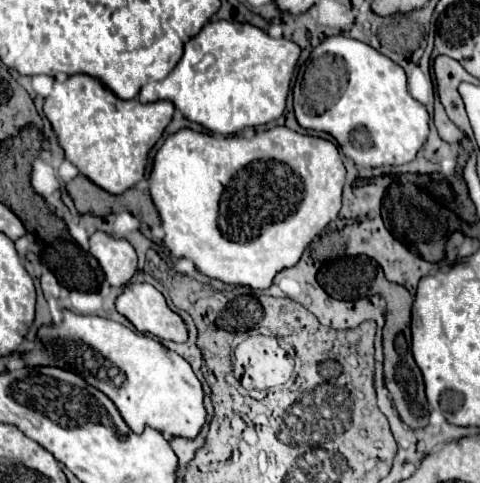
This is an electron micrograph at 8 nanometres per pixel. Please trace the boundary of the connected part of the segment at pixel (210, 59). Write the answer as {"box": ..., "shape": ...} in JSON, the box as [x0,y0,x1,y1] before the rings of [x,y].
{"box":[137,21,301,135],"shape":[[[229,21],[207,23],[199,31],[199,35],[195,35],[185,45],[183,57],[177,63],[177,67],[163,81],[145,83],[141,87],[137,99],[141,103],[153,103],[159,99],[171,101],[183,113],[183,117],[187,117],[189,121],[203,125],[211,133],[233,135],[245,127],[265,125],[265,123],[281,117],[281,113],[285,111],[285,101],[287,101],[287,93],[289,93],[289,85],[291,85],[291,77],[293,77],[293,69],[297,65],[299,53],[301,53],[301,49],[297,43],[293,43],[285,37],[273,39],[265,31],[261,31],[249,23],[229,23]]]}

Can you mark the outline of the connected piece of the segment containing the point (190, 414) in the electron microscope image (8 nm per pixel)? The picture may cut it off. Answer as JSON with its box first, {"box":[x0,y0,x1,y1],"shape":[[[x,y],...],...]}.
{"box":[23,309,207,439],"shape":[[[63,309],[59,325],[41,325],[37,329],[31,349],[23,351],[23,361],[25,367],[59,367],[85,377],[89,385],[115,403],[123,421],[135,433],[141,433],[143,427],[149,425],[167,439],[171,439],[171,435],[193,439],[207,419],[203,389],[191,365],[157,339],[135,333],[111,319],[77,315]]]}

